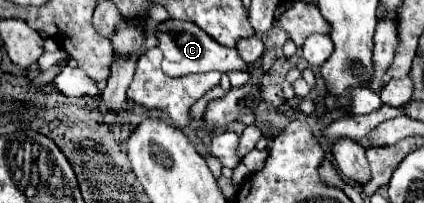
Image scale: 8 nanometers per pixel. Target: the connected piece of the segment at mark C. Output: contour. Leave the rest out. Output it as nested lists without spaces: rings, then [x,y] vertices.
[[[168,20],[162,22],[156,38],[160,42],[160,50],[164,52],[164,60],[162,60],[162,70],[166,76],[170,78],[182,78],[188,74],[202,74],[202,72],[232,72],[232,70],[240,70],[240,72],[248,72],[248,64],[240,58],[236,48],[226,48],[226,46],[218,46],[218,42],[214,42],[204,30],[200,30],[194,22],[182,22],[182,20]]]

